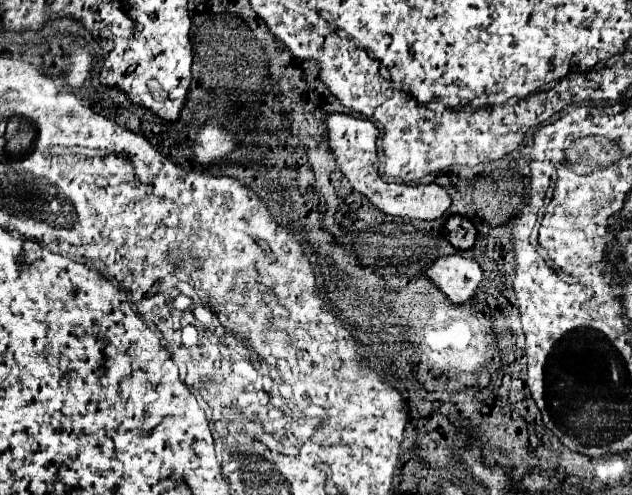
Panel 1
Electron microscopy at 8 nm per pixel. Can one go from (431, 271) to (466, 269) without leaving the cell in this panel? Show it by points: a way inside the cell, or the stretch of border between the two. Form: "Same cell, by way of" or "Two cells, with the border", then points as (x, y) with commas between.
Same cell, by way of (445, 273), (459, 274)

